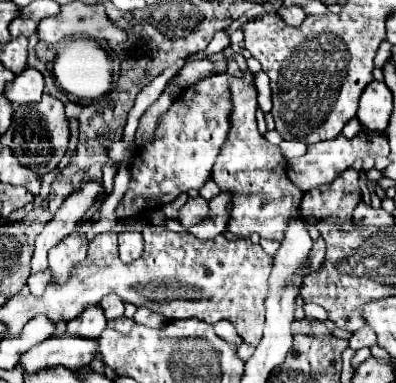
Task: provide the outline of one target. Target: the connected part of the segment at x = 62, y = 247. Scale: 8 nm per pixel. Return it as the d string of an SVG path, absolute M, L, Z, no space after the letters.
M67 235L57 247L49 251L49 267L53 271L53 279L63 283L67 281L71 267L81 263L87 255L87 239L85 235Z

